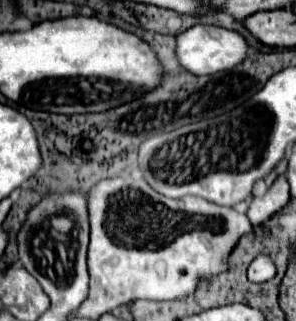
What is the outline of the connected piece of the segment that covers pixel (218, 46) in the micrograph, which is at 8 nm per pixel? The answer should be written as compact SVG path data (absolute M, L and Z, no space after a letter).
M195 25L181 35L177 35L177 45L175 45L175 55L177 61L183 69L187 69L193 75L211 75L219 73L225 69L231 69L239 65L245 55L247 55L247 43L239 33L233 33L223 27L213 27L213 25Z

